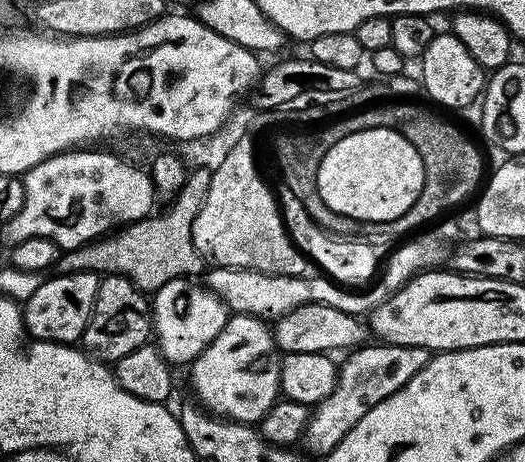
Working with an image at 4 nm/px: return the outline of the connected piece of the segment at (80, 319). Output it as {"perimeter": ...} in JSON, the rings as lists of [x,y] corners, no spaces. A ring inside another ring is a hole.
{"perimeter":[[[93,271],[52,275],[52,279],[44,278],[37,293],[33,293],[33,297],[29,297],[29,301],[22,304],[23,324],[32,340],[41,343],[78,344],[83,338],[85,329],[89,325],[89,317],[93,313],[100,276]]]}

